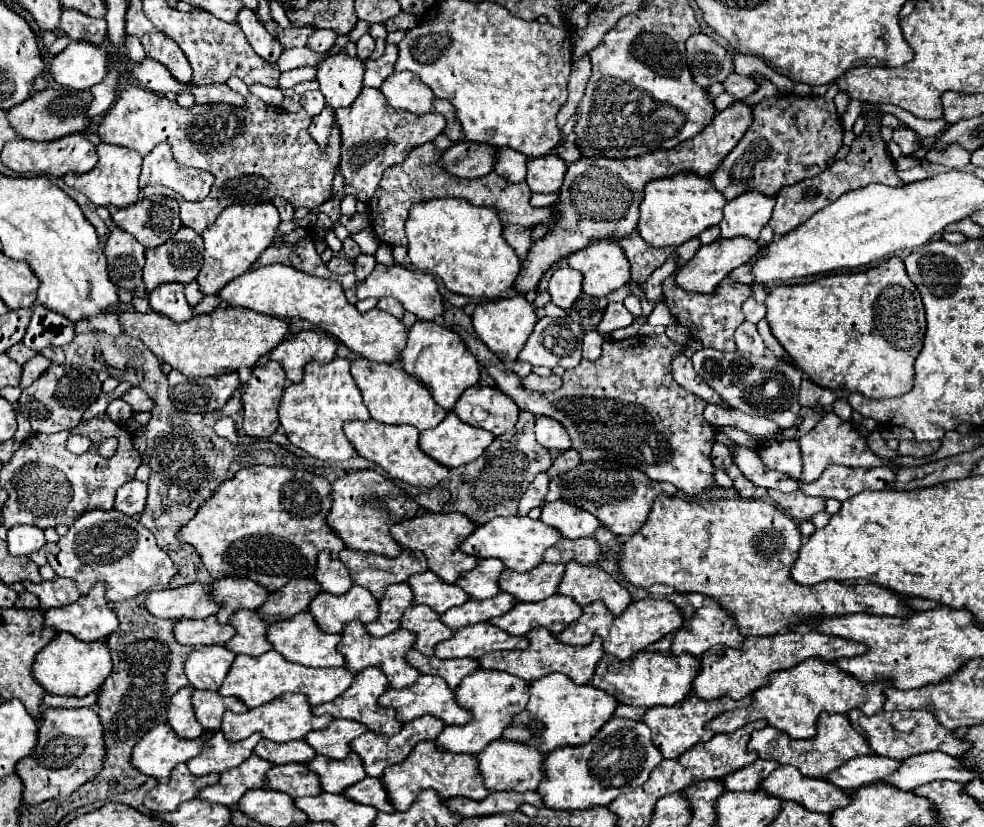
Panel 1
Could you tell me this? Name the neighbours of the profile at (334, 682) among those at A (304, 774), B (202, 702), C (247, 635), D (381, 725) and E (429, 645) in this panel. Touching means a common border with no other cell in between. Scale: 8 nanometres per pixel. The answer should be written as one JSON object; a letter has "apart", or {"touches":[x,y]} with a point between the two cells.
{"A":"apart","B":{"touches":[234,696]},"C":{"touches":[254,655]},"D":{"touches":[337,696]},"E":"apart"}

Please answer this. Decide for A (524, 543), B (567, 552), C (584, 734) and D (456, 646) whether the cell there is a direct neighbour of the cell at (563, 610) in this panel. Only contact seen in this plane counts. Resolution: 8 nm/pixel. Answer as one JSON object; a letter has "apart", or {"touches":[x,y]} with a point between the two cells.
{"A":"apart","B":"apart","C":"apart","D":{"touches":[505,631]}}

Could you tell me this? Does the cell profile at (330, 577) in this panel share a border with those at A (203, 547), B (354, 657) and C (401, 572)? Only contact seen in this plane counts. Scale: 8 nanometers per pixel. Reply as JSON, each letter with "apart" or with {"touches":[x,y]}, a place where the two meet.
{"A":{"touches":[317,559]},"B":"apart","C":{"touches":[347,568]}}

